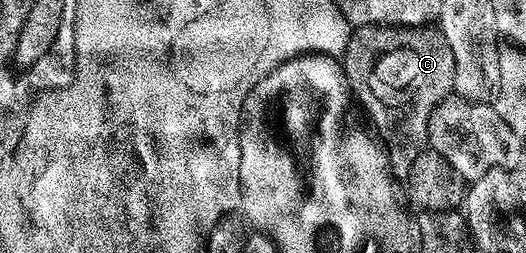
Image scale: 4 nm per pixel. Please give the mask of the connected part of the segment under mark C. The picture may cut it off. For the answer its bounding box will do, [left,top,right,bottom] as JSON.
[342,25,455,180]

